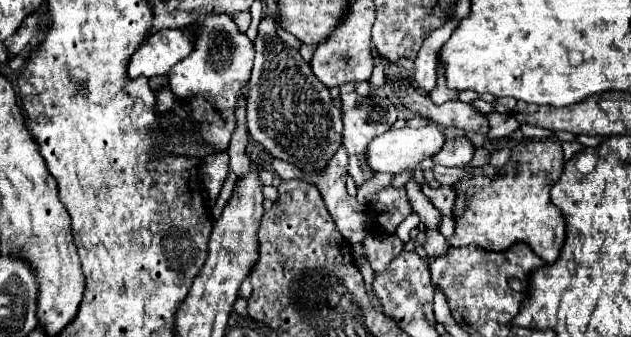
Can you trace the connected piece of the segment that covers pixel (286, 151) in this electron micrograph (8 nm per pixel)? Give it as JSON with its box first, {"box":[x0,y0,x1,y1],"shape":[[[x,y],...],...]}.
{"box":[247,18,341,172],"shape":[[[265,18],[259,24],[255,40],[255,66],[251,72],[251,92],[247,98],[249,134],[279,160],[317,172],[341,146],[341,110],[331,104],[331,94],[323,82],[315,78],[299,50],[289,48],[277,36],[277,22]]]}

